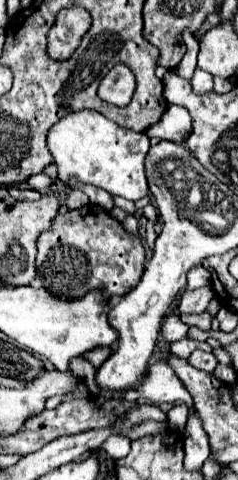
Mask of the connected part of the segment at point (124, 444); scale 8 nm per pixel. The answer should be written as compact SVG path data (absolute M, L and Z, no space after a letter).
M111 435L97 450L106 453L110 458L119 460L130 451L131 440L121 435Z

